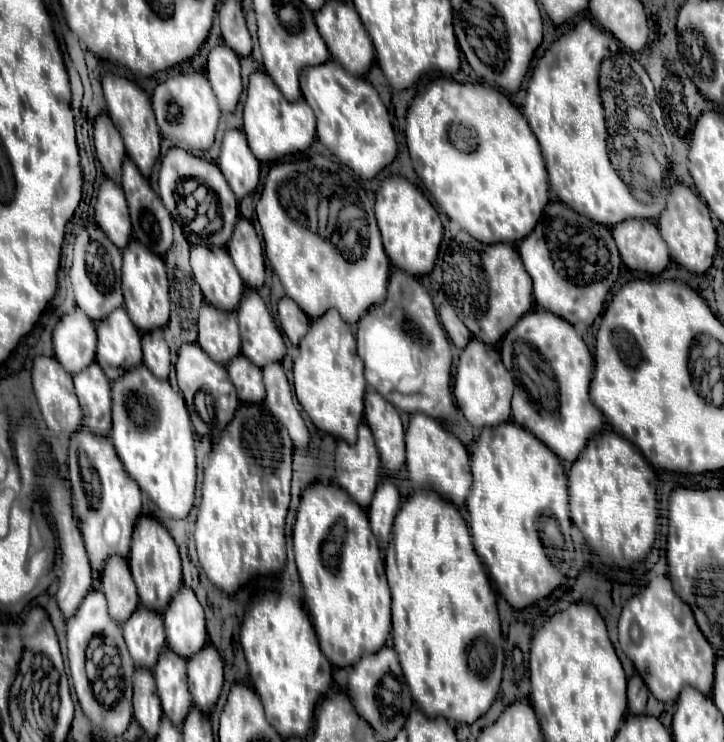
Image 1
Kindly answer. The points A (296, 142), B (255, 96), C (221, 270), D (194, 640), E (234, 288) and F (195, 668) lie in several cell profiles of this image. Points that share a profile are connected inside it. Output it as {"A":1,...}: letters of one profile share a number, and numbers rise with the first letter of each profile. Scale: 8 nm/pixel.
{"A":1,"B":1,"C":2,"D":3,"E":2,"F":4}

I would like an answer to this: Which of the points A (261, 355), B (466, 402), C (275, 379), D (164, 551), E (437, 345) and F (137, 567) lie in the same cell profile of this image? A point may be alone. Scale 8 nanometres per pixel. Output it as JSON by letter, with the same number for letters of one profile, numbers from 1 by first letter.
{"A":1,"B":2,"C":3,"D":4,"E":5,"F":4}

